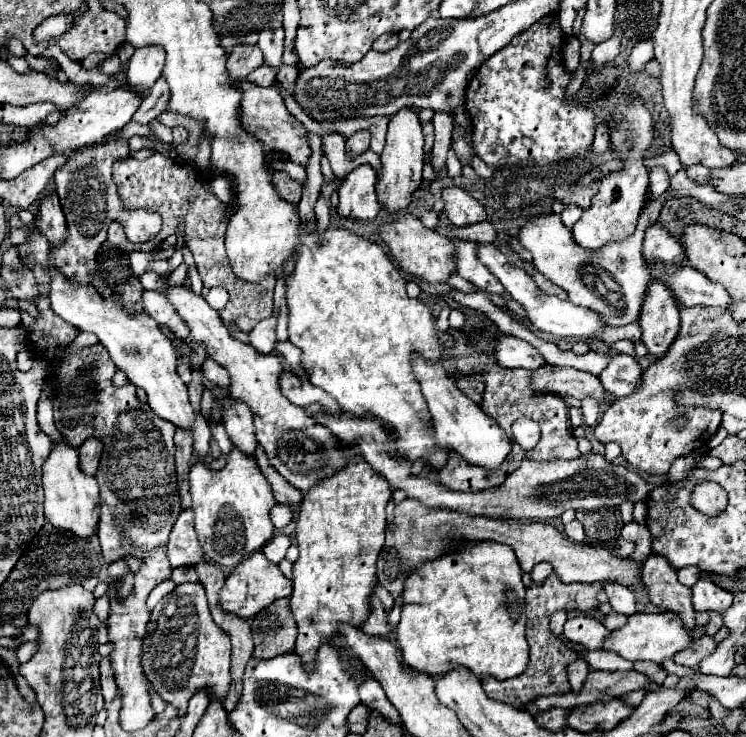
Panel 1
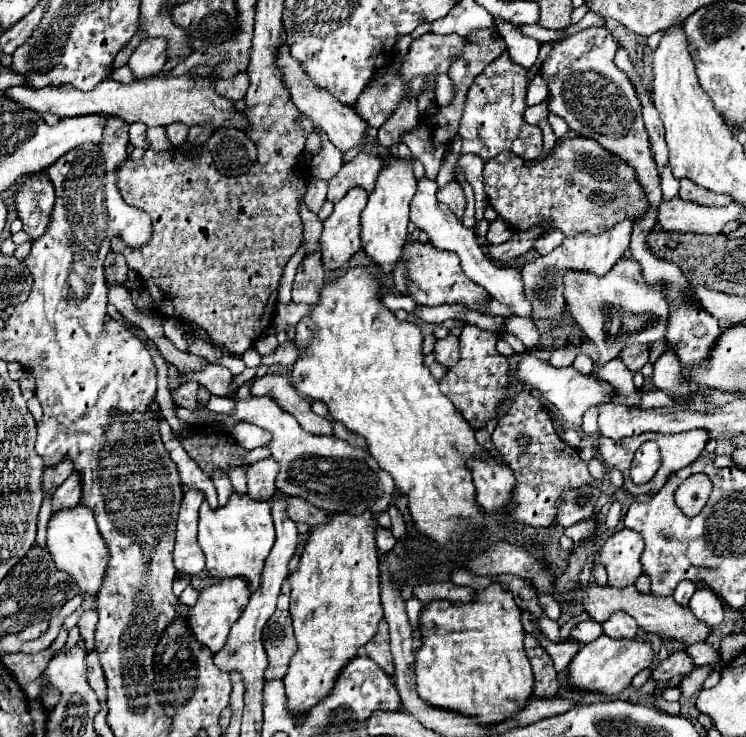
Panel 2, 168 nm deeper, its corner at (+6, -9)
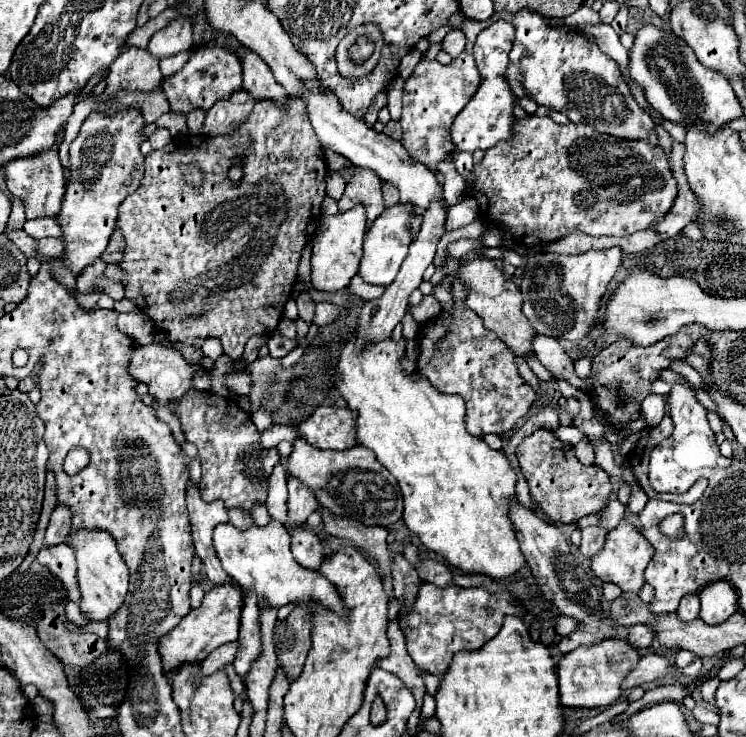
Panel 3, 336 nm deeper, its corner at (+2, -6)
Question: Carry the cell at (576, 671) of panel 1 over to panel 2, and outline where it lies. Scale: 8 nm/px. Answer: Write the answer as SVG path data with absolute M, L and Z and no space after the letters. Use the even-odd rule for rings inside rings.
M531 621L531 625L533 625L533 629L535 629L535 637L539 639L541 647L543 647L551 657L553 657L555 669L557 669L559 673L565 671L565 669L569 667L571 659L575 657L575 653L577 653L581 647L575 645L575 643L571 643L571 641L567 641L567 643L553 643L553 641L549 641L549 639L545 637L545 633L539 629L537 621Z

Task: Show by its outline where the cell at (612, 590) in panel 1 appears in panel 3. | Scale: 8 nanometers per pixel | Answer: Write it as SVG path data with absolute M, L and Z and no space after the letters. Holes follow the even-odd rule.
M635 624L631 626L631 632L629 632L629 644L637 650L641 648L649 648L653 644L653 638L655 638L655 630L645 626L645 624Z

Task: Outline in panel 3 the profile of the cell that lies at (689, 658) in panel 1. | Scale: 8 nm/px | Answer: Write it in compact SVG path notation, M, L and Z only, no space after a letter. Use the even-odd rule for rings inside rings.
M645 654L639 660L637 668L633 668L625 676L625 680L621 682L623 690L629 690L629 688L635 688L635 686L653 682L657 678L663 678L669 670L671 670L671 664L669 664L669 660L665 656L661 656L661 654Z

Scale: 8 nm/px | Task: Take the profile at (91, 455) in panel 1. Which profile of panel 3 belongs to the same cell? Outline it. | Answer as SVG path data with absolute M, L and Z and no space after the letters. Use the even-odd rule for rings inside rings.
M57 506L53 516L51 516L51 522L47 526L47 534L45 534L43 546L51 548L55 544L65 542L69 530L71 530L71 512L69 512L67 506Z

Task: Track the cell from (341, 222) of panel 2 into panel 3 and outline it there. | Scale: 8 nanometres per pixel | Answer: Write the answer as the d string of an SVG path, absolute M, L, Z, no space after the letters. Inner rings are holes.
M355 206L343 214L325 216L313 234L313 254L311 254L311 284L321 292L337 292L349 286L351 278L359 270L361 244L365 236L365 206Z

